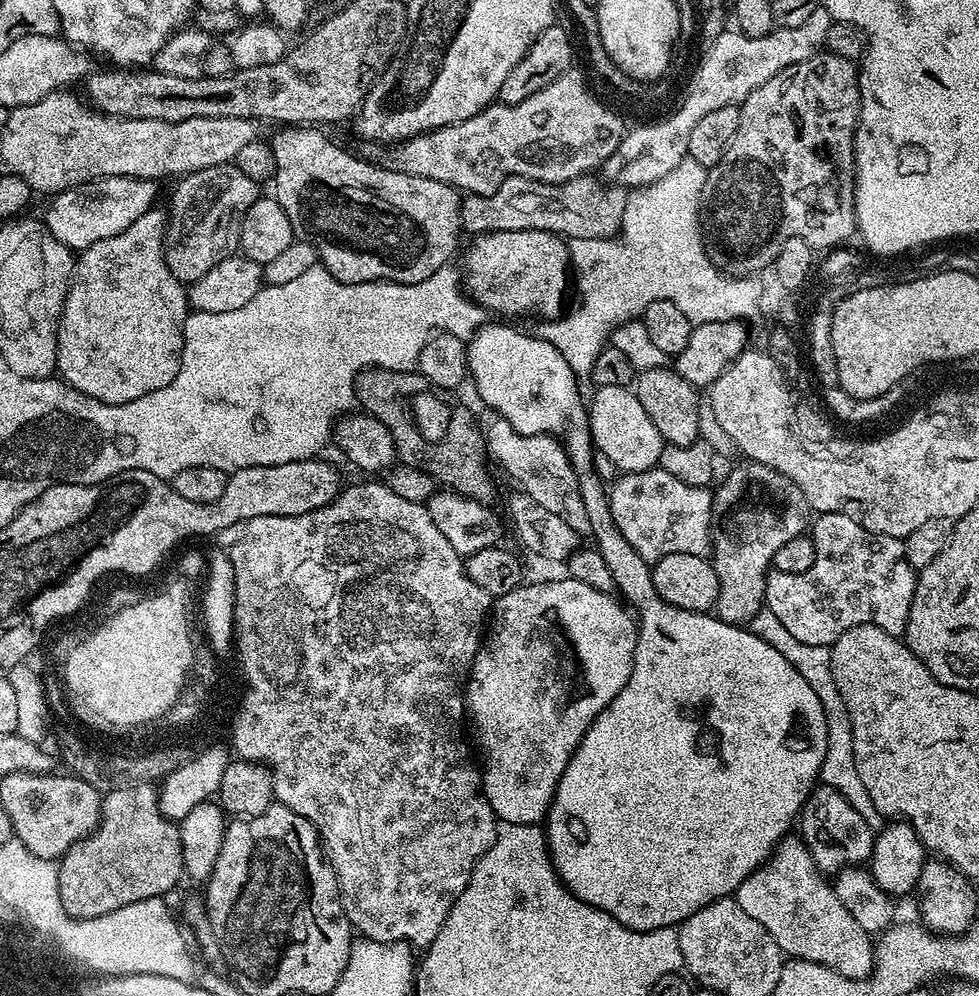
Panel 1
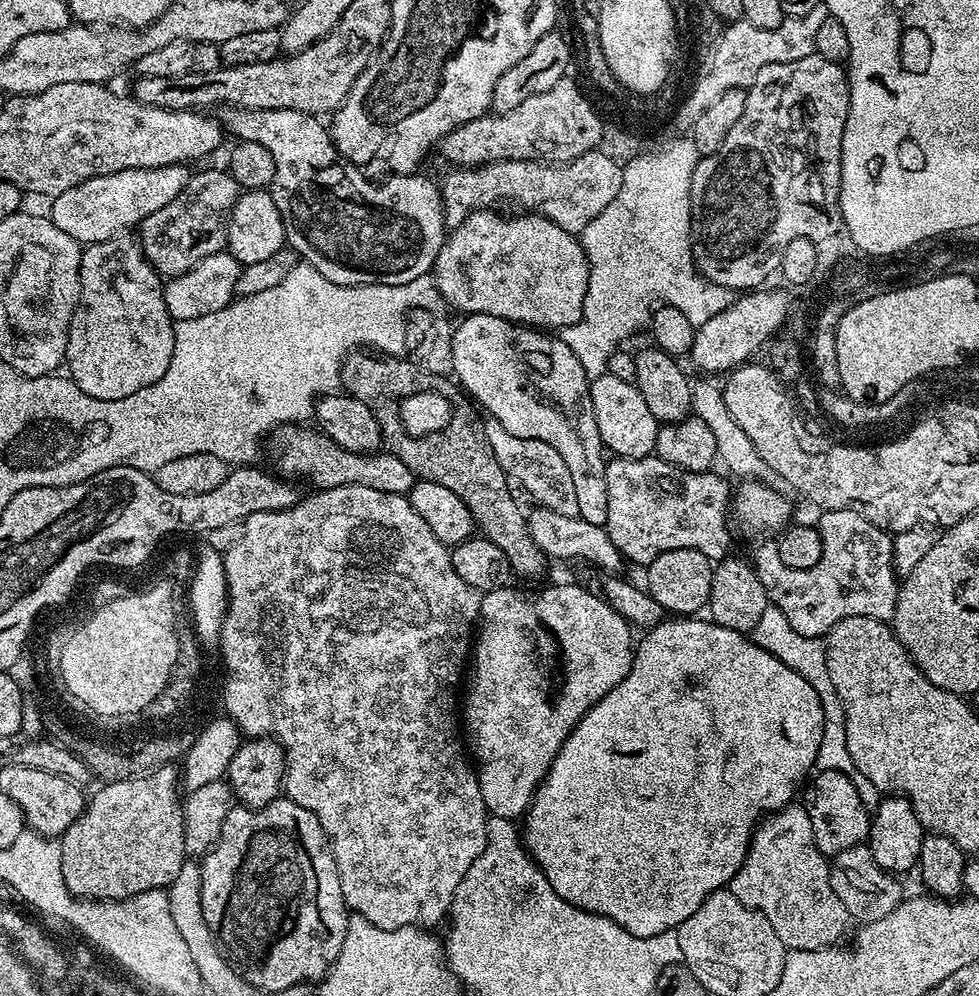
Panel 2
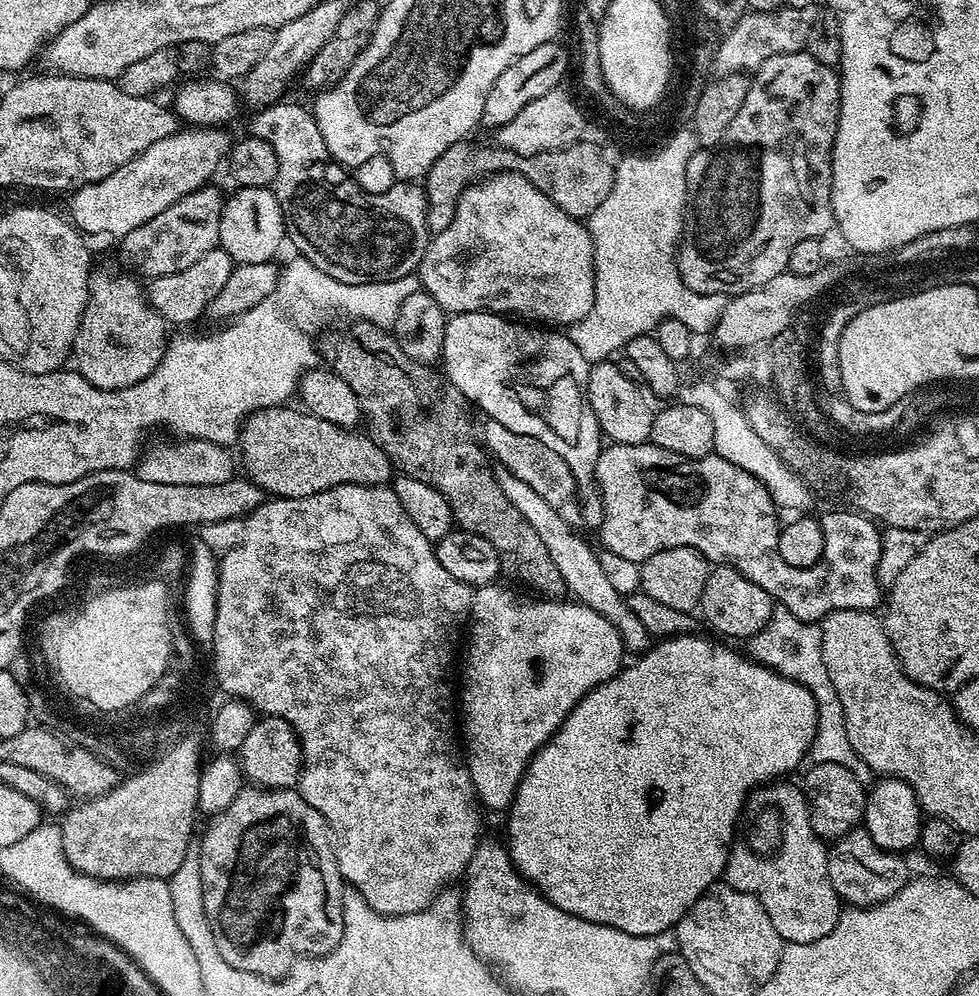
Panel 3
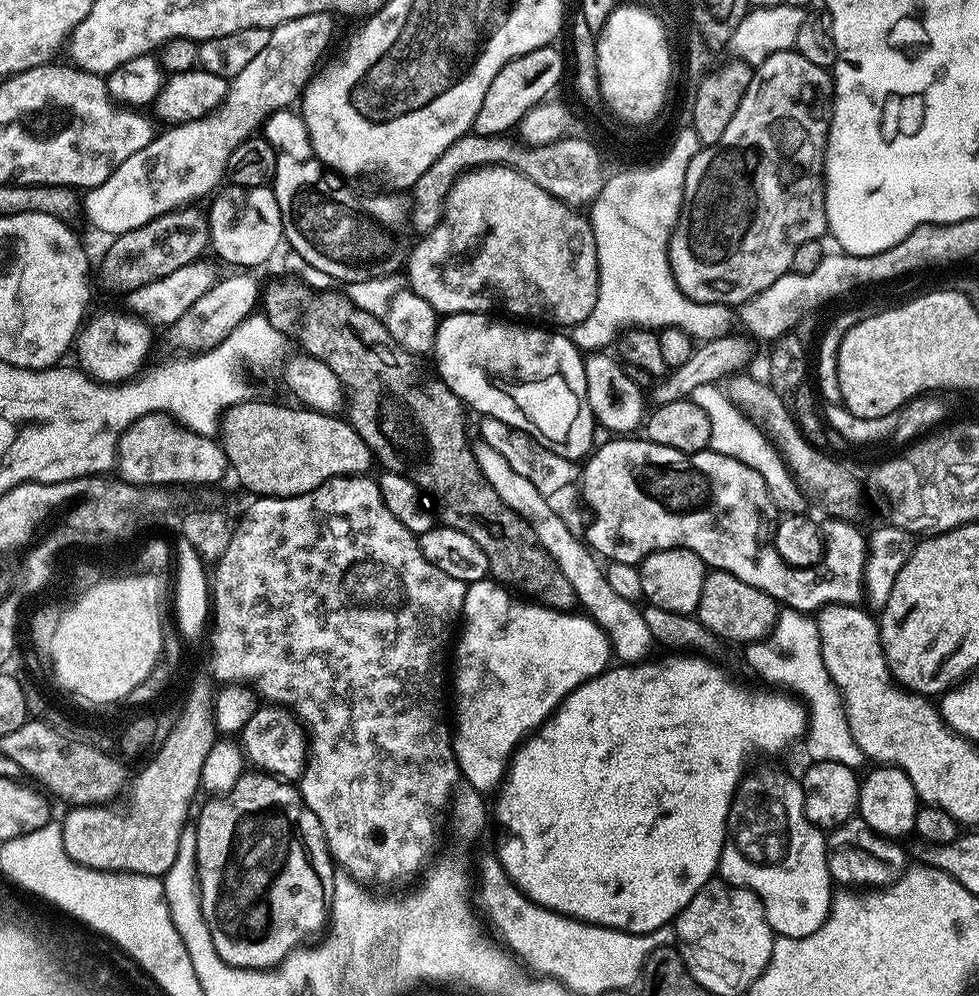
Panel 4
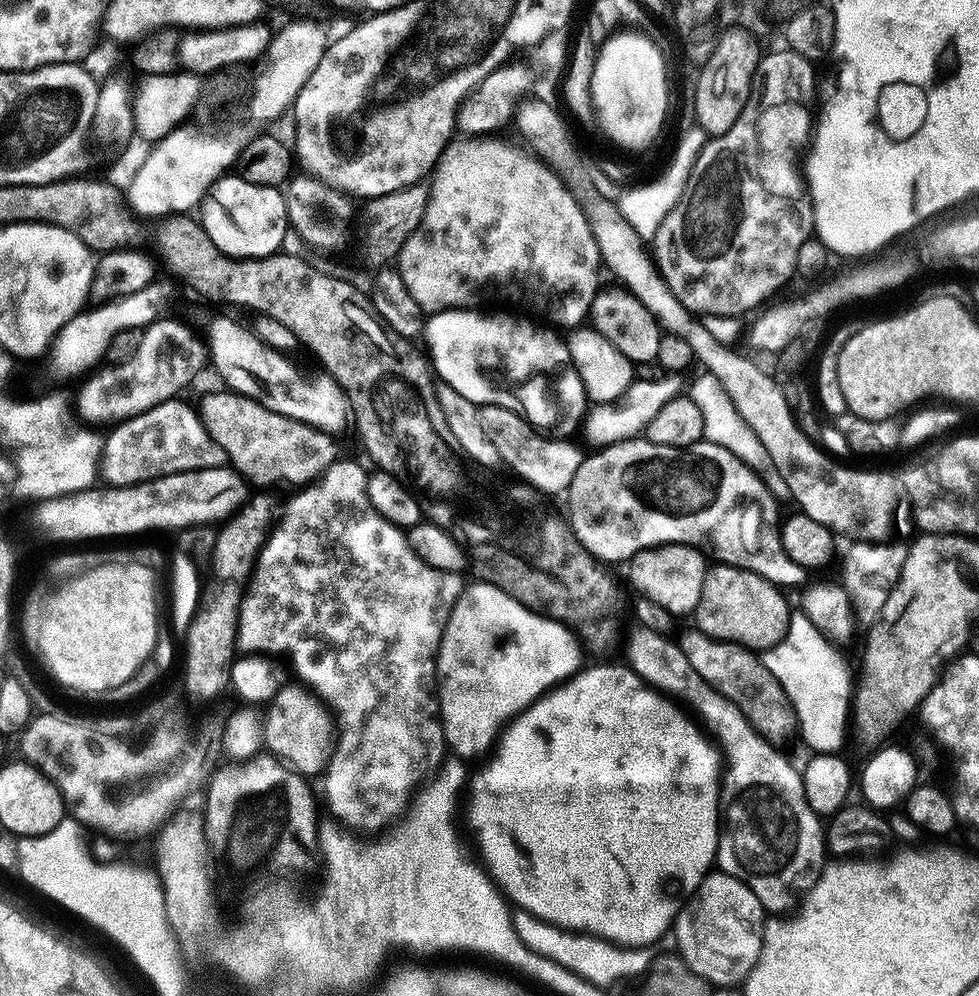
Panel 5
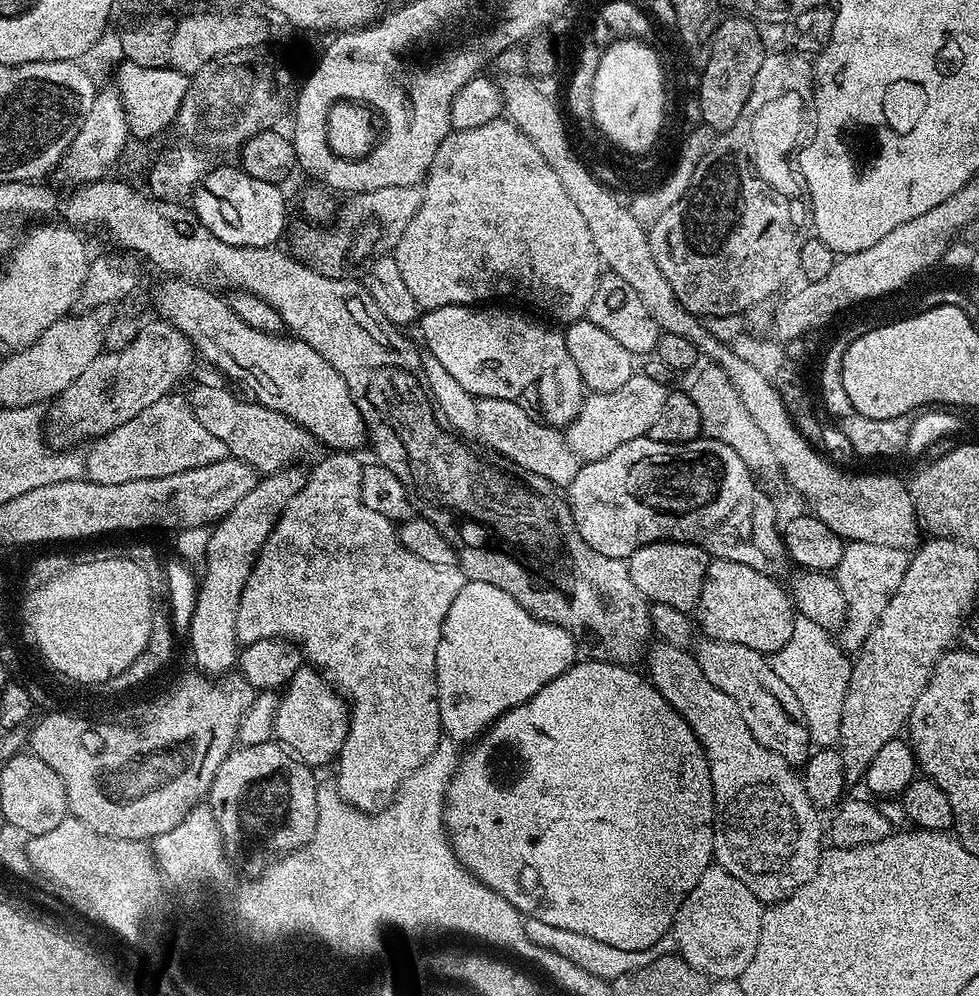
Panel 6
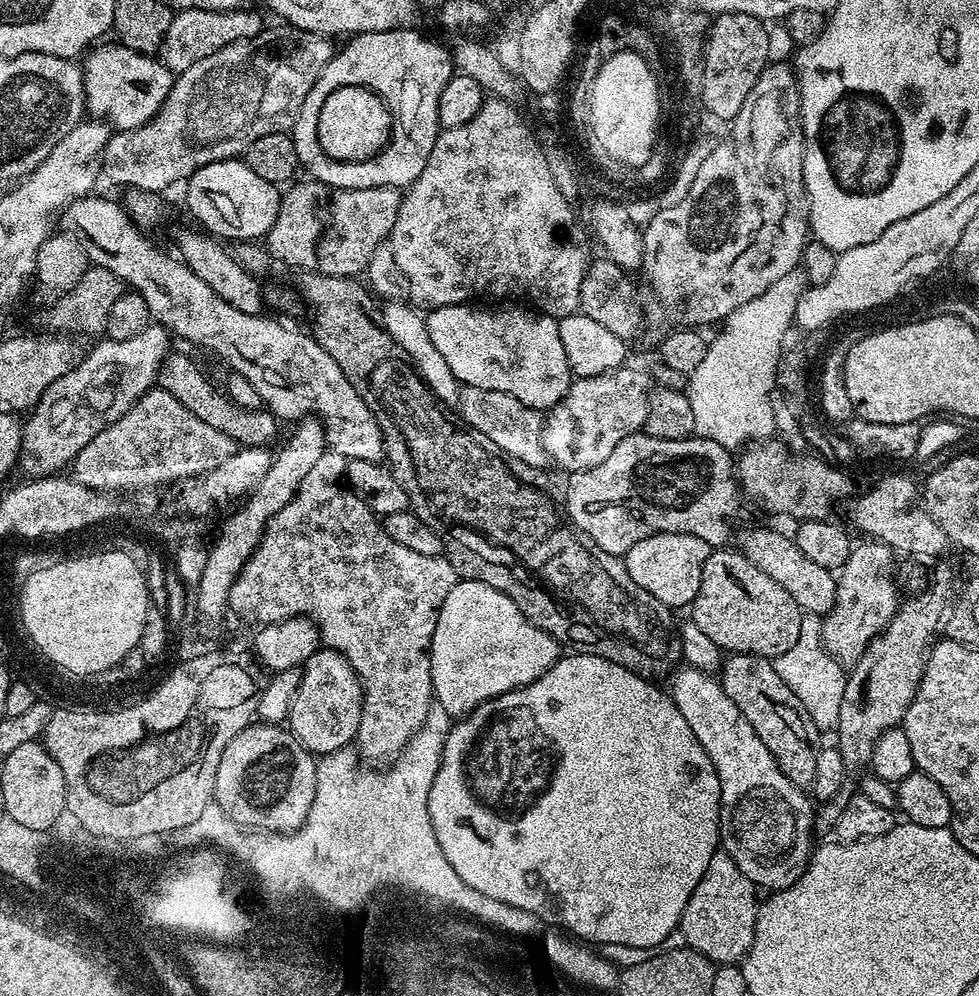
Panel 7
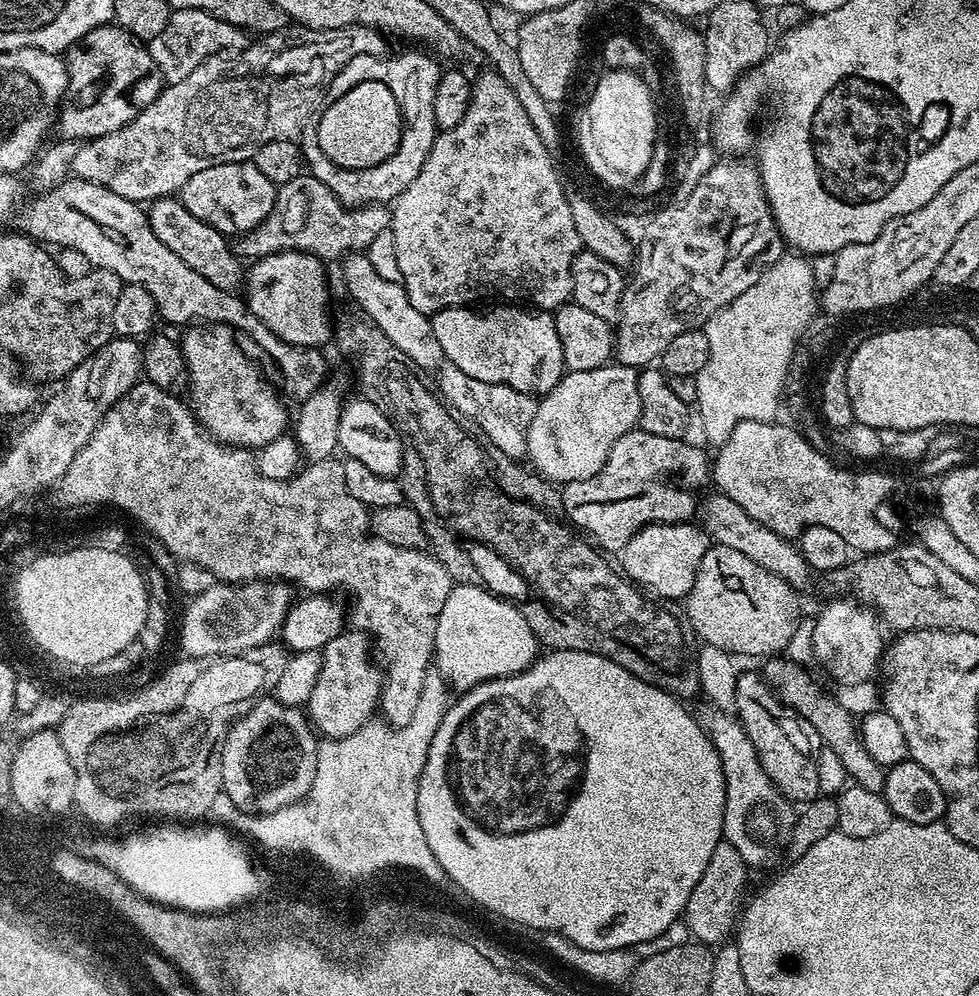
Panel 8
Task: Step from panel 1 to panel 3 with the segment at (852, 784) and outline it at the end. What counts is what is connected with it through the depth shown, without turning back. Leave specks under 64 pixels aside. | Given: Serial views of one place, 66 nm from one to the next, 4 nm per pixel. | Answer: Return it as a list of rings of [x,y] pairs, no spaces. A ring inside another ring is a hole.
[[[776,606],[773,607],[767,626],[758,634],[748,637],[746,647],[747,655],[755,663],[765,664],[779,676],[801,684],[814,698],[816,733],[810,749],[811,763],[834,762],[838,766],[846,766],[846,770],[850,770],[860,784],[867,785],[873,779],[874,773],[862,763],[858,754],[854,754],[850,738],[846,738],[846,718],[842,702],[838,702],[834,682],[830,682],[830,674],[826,674],[826,662],[822,662],[822,634],[819,623],[799,620],[794,618],[794,614],[790,614],[790,610]]]

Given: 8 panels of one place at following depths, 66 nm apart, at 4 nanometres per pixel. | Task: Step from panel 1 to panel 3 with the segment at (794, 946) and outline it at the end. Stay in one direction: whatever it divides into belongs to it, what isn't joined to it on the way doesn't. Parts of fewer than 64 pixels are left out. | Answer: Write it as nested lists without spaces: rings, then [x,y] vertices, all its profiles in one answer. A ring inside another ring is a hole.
[[[769,782],[749,792],[738,821],[739,839],[728,851],[728,865],[724,867],[722,880],[734,890],[742,890],[760,899],[781,941],[805,944],[826,938],[826,934],[834,930],[842,911],[842,901],[832,889],[827,874],[828,848],[810,826],[808,802],[803,791],[797,785],[795,788],[784,783],[788,782]]]

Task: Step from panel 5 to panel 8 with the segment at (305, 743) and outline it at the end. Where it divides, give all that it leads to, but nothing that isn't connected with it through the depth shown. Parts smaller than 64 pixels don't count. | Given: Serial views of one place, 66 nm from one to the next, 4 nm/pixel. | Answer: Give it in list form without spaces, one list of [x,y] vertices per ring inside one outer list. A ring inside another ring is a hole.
[[[344,630],[322,649],[321,672],[318,674],[313,692],[309,694],[306,715],[312,728],[321,737],[329,740],[341,740],[354,735],[373,719],[372,711],[374,713],[377,711],[381,691],[382,672],[370,655],[369,637],[359,630]]]

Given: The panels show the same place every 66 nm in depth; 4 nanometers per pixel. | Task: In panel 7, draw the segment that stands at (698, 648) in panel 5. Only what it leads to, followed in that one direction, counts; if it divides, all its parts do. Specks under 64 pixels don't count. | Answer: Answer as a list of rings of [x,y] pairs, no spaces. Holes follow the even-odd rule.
[[[737,652],[723,661],[718,679],[726,698],[730,698],[734,706],[742,710],[742,718],[754,726],[754,734],[762,738],[762,746],[770,750],[782,774],[786,774],[797,788],[807,789],[814,782],[814,769],[818,767],[822,732],[802,706],[798,694],[778,678],[778,670],[774,670],[772,660],[767,656]]]

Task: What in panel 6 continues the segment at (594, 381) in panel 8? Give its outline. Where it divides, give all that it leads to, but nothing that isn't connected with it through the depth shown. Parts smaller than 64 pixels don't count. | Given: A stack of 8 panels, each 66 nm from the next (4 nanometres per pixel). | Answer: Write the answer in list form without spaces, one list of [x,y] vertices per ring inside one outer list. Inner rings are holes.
[[[633,374],[626,386],[618,386],[618,390],[585,395],[575,420],[568,421],[566,425],[568,433],[565,431],[562,437],[573,456],[581,461],[602,458],[618,450],[618,446],[645,435],[650,426],[654,426],[654,418],[662,414],[669,391],[669,386],[641,374]]]

